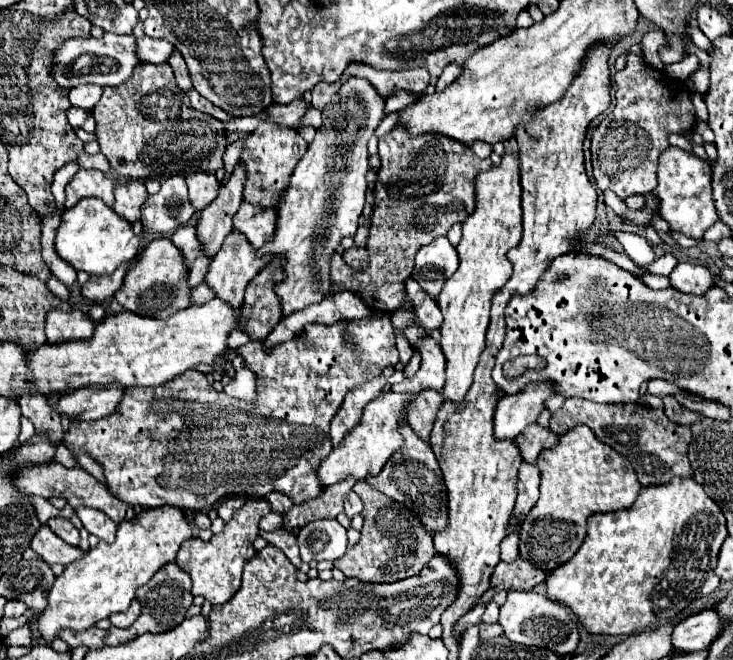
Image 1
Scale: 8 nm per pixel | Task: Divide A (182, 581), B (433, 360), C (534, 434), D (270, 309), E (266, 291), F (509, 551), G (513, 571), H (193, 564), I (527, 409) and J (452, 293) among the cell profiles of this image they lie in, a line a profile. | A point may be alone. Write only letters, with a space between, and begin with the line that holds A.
A
B
C
D E
F
G
H
I
J

